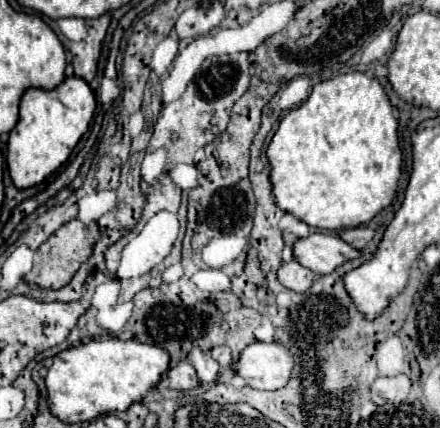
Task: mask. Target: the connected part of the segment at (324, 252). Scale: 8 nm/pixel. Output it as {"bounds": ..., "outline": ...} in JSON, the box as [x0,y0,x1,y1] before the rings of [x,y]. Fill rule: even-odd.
{"bounds":[292,233,360,275],"outline":[[[310,233],[308,237],[296,239],[292,245],[294,259],[312,269],[316,275],[328,275],[346,259],[358,257],[360,251],[344,243],[336,233]]]}

